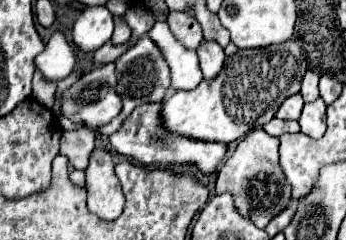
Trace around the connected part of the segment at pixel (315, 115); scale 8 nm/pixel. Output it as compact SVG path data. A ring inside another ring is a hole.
M317 98L311 104L303 106L301 118L299 118L299 126L301 132L311 136L311 138L321 138L325 134L325 102L323 98Z

